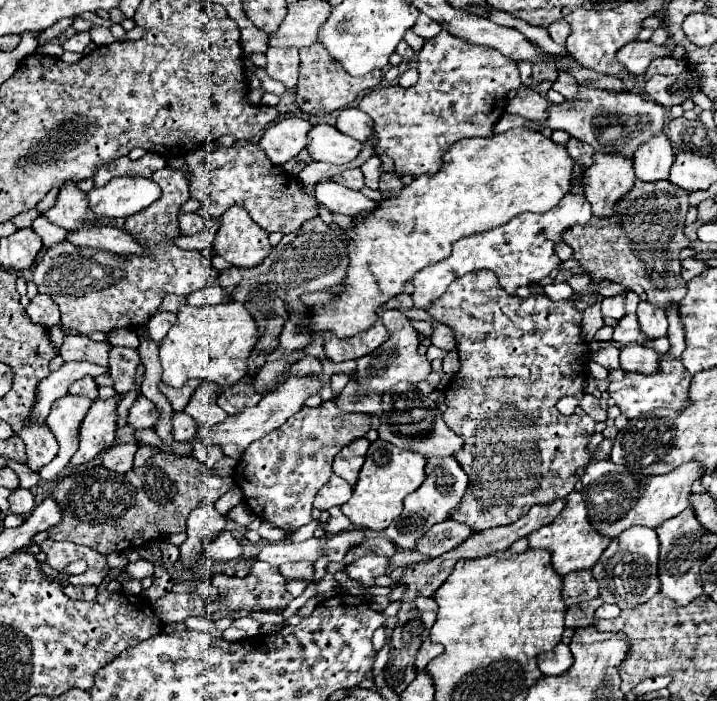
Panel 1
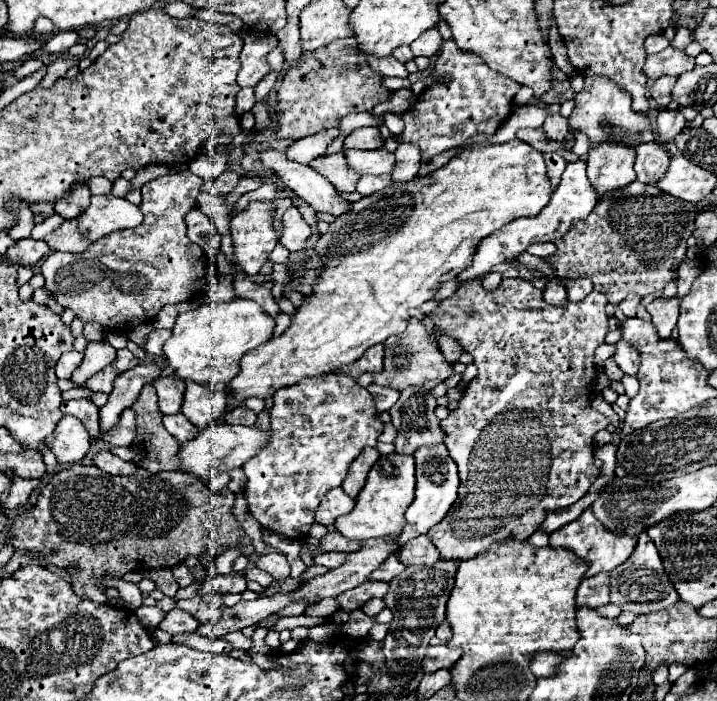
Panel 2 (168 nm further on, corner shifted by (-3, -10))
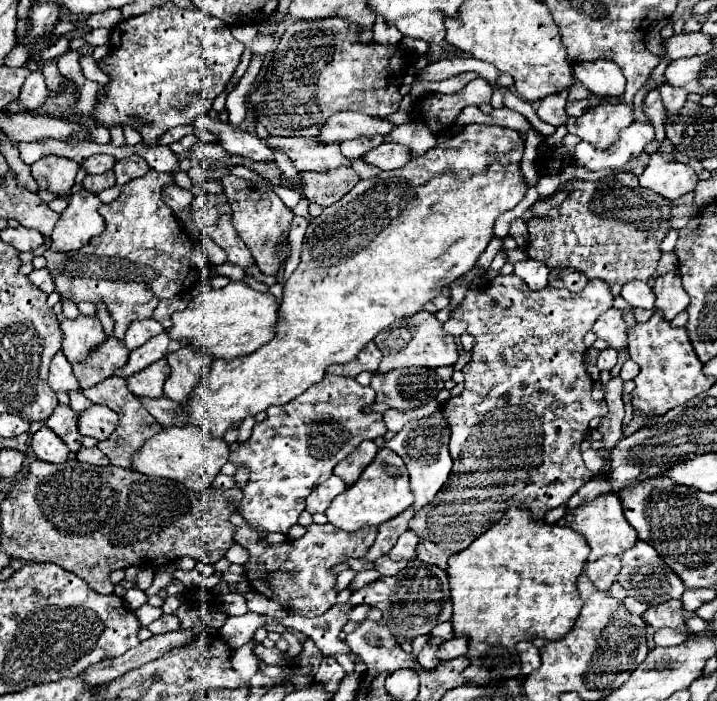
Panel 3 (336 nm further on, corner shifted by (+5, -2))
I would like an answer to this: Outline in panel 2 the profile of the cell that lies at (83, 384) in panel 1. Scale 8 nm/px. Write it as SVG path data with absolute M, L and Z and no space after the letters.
M88 398L62 402L62 414L76 416L80 422L84 422L84 428L88 430L88 434L90 434L92 440L96 440L100 436L100 416L98 416L98 408Z

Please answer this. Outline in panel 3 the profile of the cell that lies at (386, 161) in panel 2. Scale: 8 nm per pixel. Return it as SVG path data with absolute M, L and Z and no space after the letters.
M382 142L374 150L366 152L362 156L362 160L380 170L396 170L410 160L410 150L406 146L400 146L394 142Z

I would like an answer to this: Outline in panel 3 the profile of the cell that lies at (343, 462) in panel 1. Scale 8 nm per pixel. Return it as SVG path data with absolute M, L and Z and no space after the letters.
M364 440L352 454L348 454L348 458L344 458L334 468L334 474L340 476L346 482L346 486L352 486L360 478L362 470L372 462L376 452L378 452L378 446L372 440Z

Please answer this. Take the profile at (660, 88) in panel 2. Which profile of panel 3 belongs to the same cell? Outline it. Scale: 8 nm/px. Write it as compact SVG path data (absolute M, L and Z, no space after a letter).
M652 88L646 98L644 98L644 112L650 118L650 122L655 128L656 139L662 141L666 138L664 131L664 108L662 108L662 100L660 100L660 90Z

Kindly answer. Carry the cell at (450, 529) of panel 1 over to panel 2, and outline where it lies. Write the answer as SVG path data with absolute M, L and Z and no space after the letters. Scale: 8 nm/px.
M420 536L414 538L412 542L406 542L400 552L398 552L398 560L408 566L408 564L416 564L416 566L434 566L438 562L438 550L432 544L432 540L428 536Z

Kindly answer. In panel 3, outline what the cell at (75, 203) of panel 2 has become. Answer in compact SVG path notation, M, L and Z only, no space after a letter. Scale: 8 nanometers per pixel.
M44 156L32 164L32 176L42 190L54 192L58 198L68 198L74 186L80 164L68 158Z

